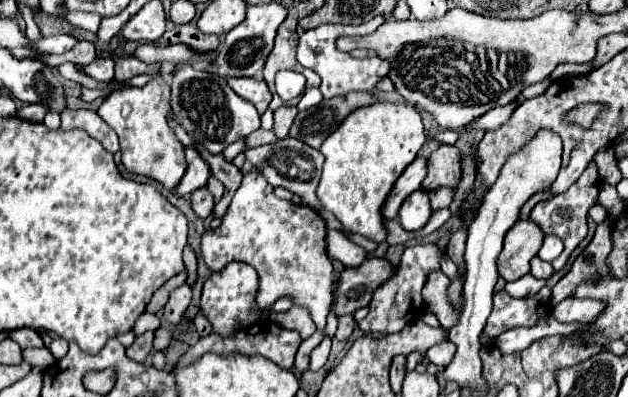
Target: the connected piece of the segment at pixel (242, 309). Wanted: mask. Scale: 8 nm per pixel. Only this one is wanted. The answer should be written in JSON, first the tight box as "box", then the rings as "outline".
{"box":[201,261,263,337],"outline":[[[243,261],[227,263],[221,271],[213,271],[211,277],[205,281],[201,293],[201,313],[209,319],[217,335],[231,337],[263,317],[263,309],[257,305],[257,291],[259,291],[259,275],[251,265]]]}

